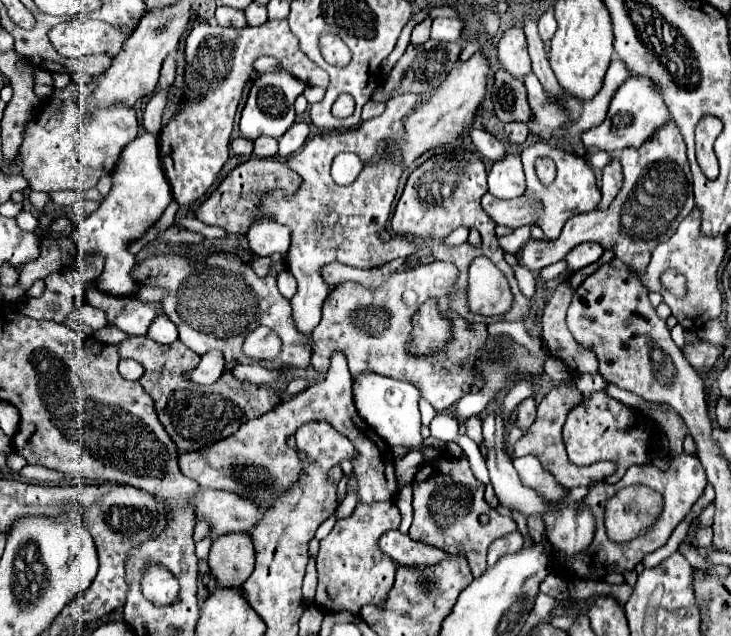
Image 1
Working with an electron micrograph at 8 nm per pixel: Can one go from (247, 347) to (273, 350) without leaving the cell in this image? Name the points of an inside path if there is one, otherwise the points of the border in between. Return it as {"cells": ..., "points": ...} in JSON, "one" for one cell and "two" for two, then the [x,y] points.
{"cells":"one","points":[[260,345]]}

